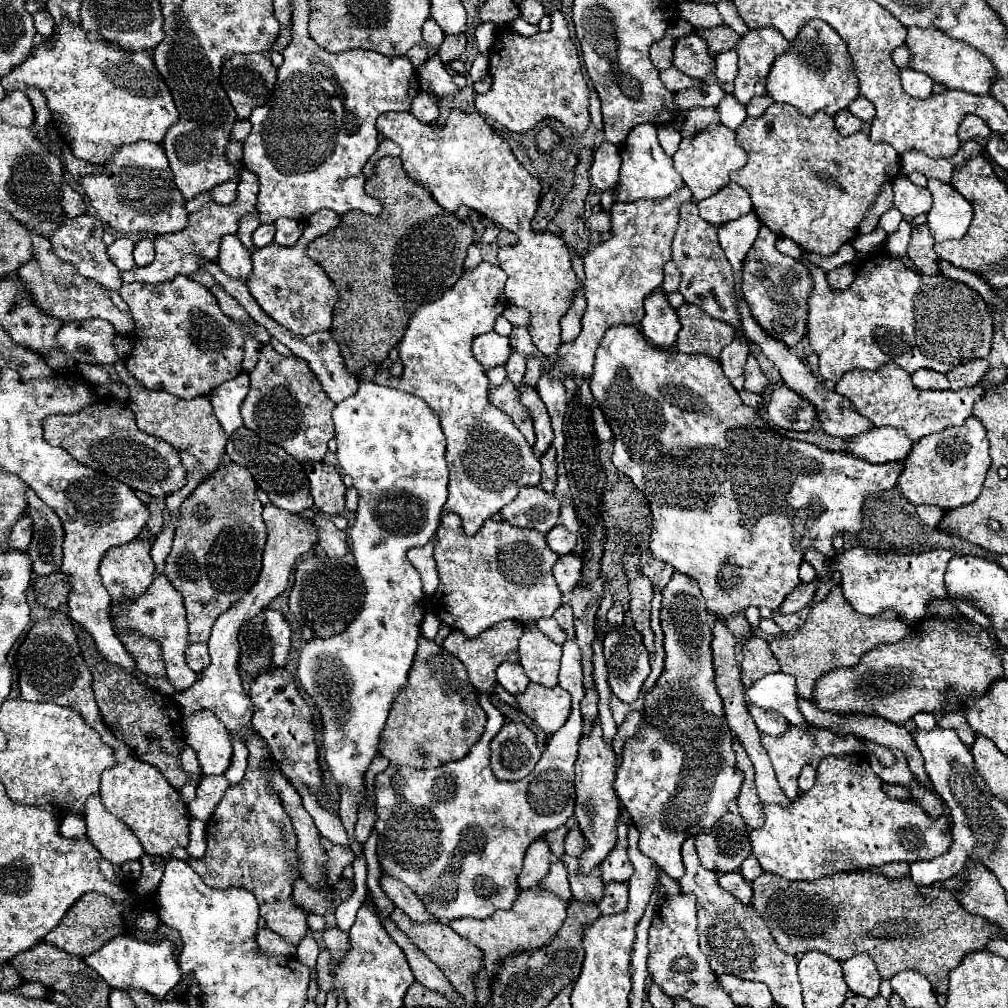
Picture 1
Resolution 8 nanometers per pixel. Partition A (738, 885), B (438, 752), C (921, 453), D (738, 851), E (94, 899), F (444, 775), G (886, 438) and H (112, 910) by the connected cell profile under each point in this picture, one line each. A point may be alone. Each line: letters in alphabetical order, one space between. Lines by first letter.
A
B
C
D
E H
F
G

